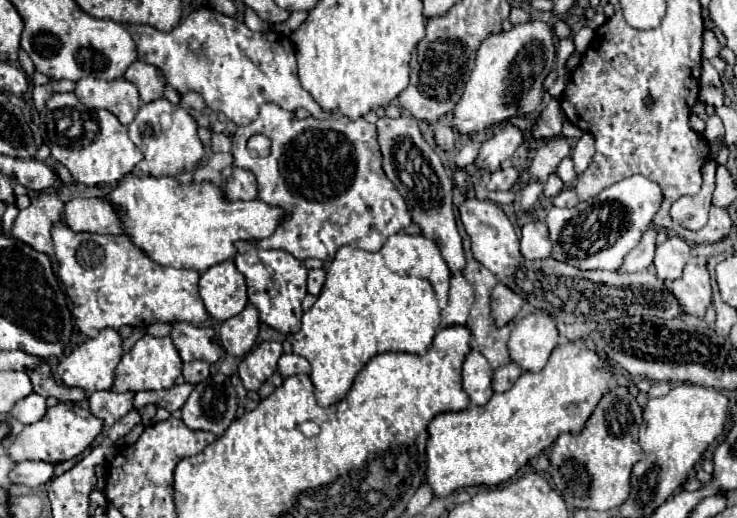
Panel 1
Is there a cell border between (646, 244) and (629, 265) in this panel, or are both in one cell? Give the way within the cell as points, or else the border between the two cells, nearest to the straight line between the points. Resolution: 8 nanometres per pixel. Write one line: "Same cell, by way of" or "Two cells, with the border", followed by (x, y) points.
Same cell, by way of (643, 258)

